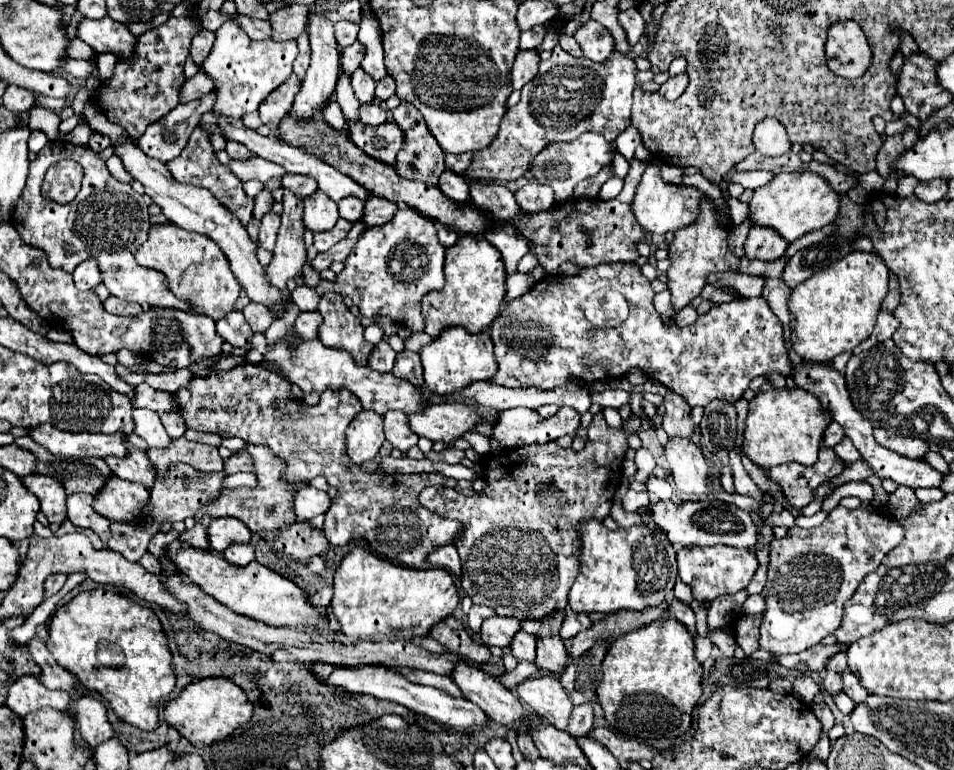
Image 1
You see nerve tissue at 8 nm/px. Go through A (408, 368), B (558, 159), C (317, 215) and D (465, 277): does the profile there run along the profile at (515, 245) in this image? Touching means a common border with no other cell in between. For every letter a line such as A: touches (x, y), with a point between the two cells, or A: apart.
A: apart
B: apart
C: apart
D: touches (499, 252)

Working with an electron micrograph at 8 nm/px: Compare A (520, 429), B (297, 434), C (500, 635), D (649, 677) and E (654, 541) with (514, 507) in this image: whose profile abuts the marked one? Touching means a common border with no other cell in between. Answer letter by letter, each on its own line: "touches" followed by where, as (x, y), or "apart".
A: touches (528, 444)
B: touches (436, 512)
C: touches (509, 616)
D: apart
E: touches (577, 553)

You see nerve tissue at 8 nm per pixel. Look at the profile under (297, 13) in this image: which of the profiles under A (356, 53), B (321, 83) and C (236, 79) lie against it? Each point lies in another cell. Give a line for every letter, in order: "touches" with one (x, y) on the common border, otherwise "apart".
A: apart
B: touches (307, 20)
C: touches (282, 41)

